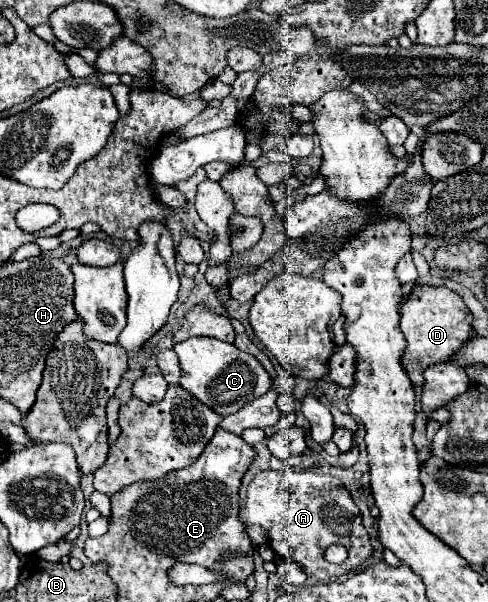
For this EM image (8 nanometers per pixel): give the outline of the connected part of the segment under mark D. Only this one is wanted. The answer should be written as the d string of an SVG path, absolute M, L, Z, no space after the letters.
M416 286L402 304L400 314L400 330L408 342L402 360L412 384L422 384L422 372L428 366L450 362L452 354L456 354L472 338L472 312L466 308L464 300L448 288Z

